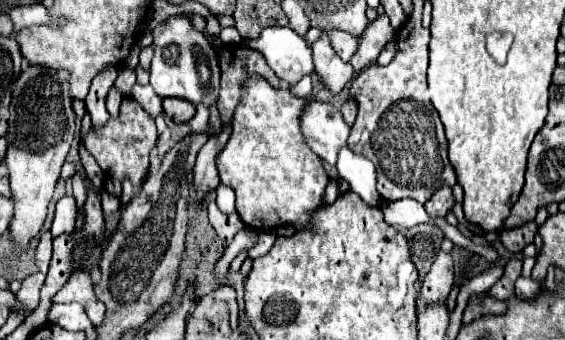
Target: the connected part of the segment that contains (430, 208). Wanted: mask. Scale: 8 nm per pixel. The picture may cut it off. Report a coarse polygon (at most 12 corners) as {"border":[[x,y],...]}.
{"border":[[442,187],[424,207],[432,217],[454,207],[452,189]]}

